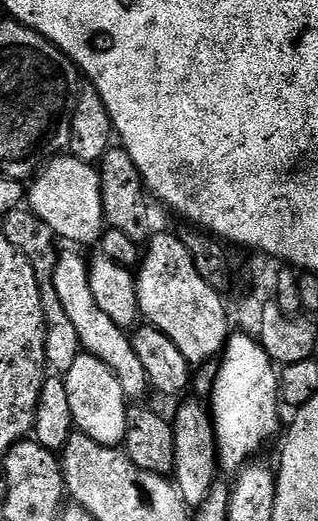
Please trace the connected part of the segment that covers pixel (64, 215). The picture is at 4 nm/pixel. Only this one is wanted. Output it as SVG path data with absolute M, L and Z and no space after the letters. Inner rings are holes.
M72 154L55 156L33 177L28 188L28 204L54 231L55 237L71 240L71 245L97 245L104 231L102 178L93 164L85 164Z

